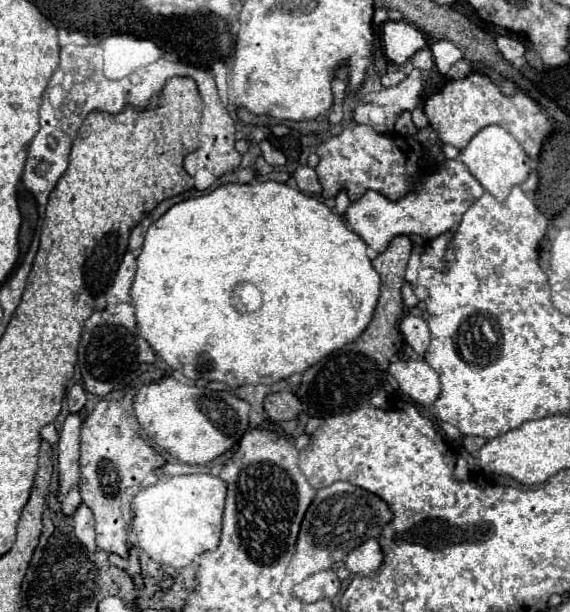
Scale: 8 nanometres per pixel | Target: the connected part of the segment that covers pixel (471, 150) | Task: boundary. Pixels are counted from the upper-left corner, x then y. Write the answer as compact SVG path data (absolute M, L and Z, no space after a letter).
M496 124L480 130L468 142L468 146L464 150L460 150L458 160L464 162L468 166L468 170L472 172L472 176L484 186L484 190L490 192L498 200L504 200L510 194L512 186L522 184L532 170L532 160L528 158L528 154L520 146L520 142L508 130L504 130L502 126L496 126Z

